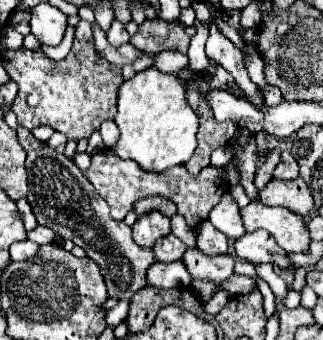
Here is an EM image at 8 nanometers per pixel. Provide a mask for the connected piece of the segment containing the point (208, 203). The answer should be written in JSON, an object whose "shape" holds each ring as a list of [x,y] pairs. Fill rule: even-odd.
{"shape":[[[99,150],[97,154],[93,154],[91,166],[83,174],[101,194],[101,198],[105,198],[105,202],[111,206],[113,220],[123,220],[125,214],[133,210],[135,200],[141,200],[147,196],[163,196],[177,204],[179,214],[187,220],[189,226],[197,226],[201,220],[207,220],[211,208],[229,190],[229,186],[221,178],[221,168],[207,166],[195,176],[185,166],[175,166],[161,174],[153,174],[153,172],[141,172],[141,168],[133,160],[121,160],[111,150]]]}

